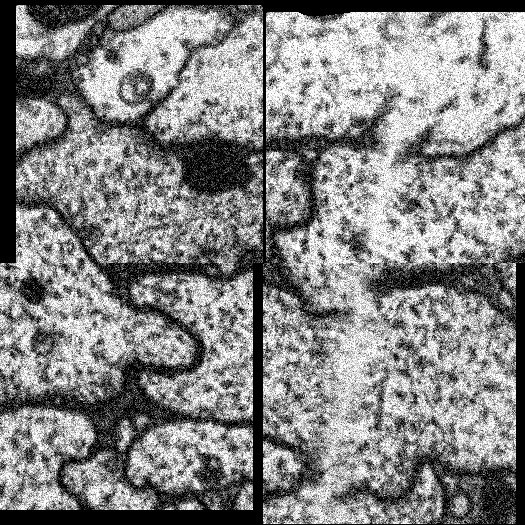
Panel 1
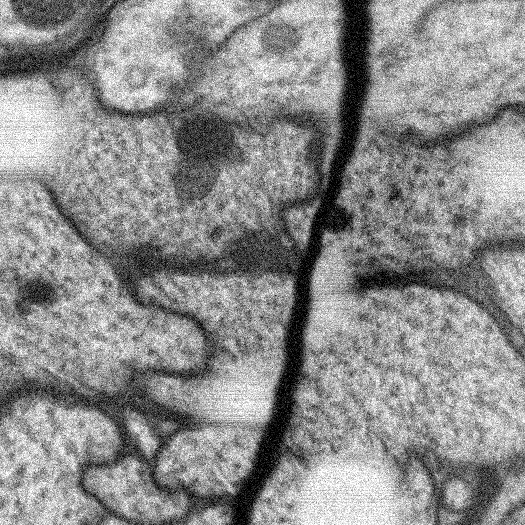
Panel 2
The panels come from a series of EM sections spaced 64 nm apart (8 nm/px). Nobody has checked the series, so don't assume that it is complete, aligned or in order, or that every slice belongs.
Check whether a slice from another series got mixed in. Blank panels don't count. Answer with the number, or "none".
none

